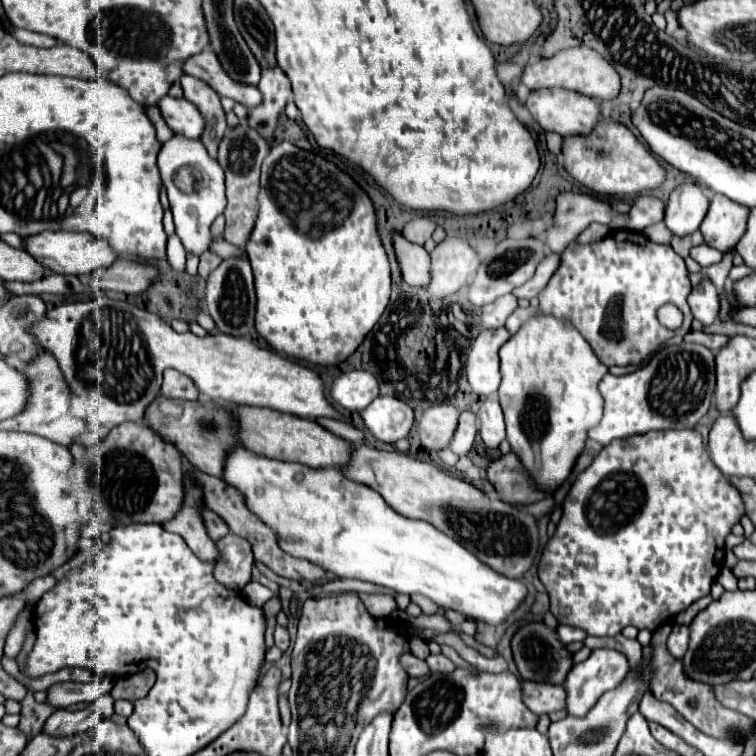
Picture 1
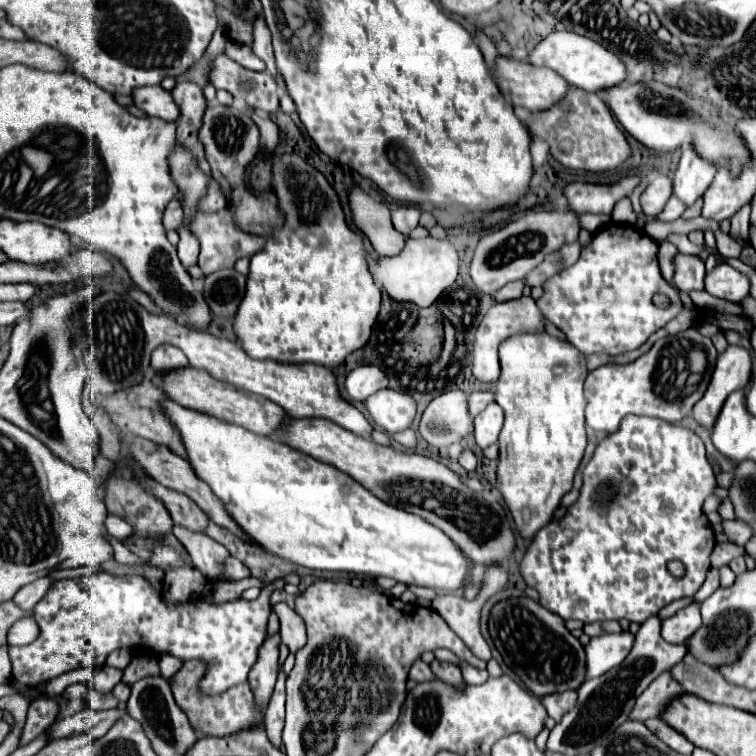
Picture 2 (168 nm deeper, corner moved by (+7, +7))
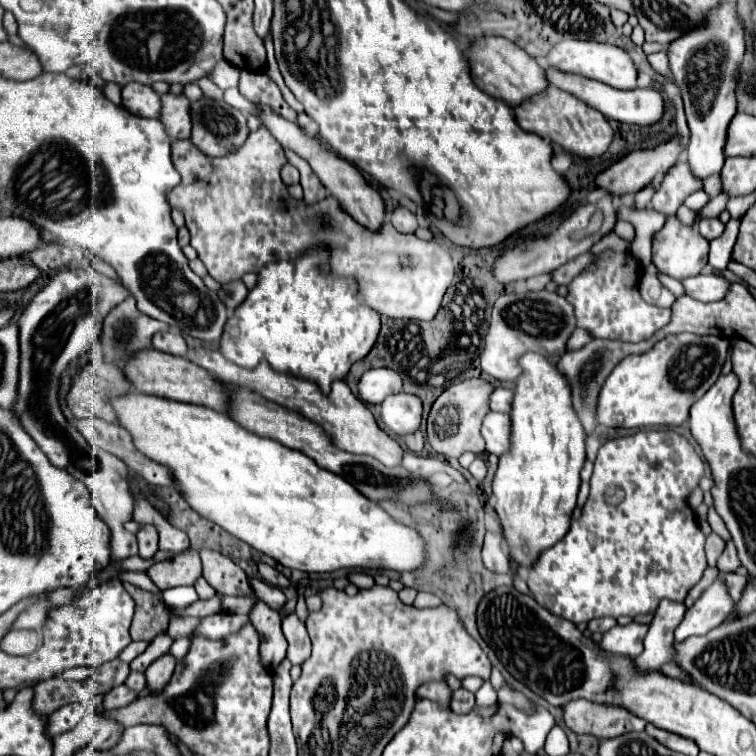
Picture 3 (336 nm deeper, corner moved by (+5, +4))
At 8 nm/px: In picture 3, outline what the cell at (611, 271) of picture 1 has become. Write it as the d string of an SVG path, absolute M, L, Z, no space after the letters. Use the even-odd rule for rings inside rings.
M614 250L596 254L596 260L568 284L566 300L574 306L576 326L586 328L594 340L618 342L642 342L664 328L670 322L672 310L644 302L638 290L638 278L640 264L632 254Z

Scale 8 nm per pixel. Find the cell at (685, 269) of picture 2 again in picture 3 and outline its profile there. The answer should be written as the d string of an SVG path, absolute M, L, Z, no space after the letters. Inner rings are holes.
M668 218L664 228L654 234L652 262L662 274L676 280L704 272L708 264L708 240L698 236L696 226L684 226Z

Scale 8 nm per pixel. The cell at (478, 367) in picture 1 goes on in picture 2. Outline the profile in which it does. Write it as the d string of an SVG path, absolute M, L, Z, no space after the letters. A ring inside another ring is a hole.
M518 297L512 301L502 301L494 303L488 313L484 315L482 323L476 329L476 339L474 339L474 353L472 353L472 373L478 381L492 383L498 381L500 377L500 363L498 363L498 345L508 339L510 335L516 333L542 333L544 331L546 317L540 313L536 301L532 297Z

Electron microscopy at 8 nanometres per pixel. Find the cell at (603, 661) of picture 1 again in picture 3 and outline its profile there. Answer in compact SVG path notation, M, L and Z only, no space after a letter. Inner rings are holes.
M630 622L628 626L614 626L606 634L602 634L602 640L598 642L602 650L610 654L620 654L634 658L642 652L642 640L646 636L646 624L636 624Z

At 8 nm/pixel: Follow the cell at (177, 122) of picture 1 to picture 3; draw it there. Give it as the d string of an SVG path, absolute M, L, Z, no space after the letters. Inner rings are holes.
M126 84L122 88L122 104L128 112L144 118L160 118L162 112L160 96L142 84Z

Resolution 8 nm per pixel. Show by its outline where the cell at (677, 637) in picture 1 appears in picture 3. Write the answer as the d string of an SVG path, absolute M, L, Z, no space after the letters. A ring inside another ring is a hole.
M718 578L696 602L686 610L684 620L674 630L676 642L686 640L688 636L702 636L712 628L720 626L734 610L734 600L726 592L726 584Z

